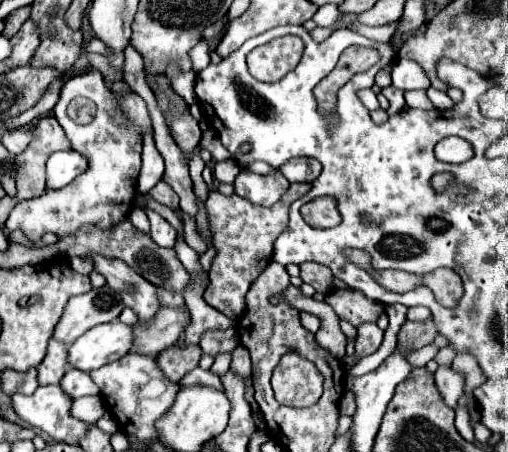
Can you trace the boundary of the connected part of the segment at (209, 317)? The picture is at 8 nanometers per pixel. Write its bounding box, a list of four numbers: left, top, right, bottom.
[184,277,234,345]

